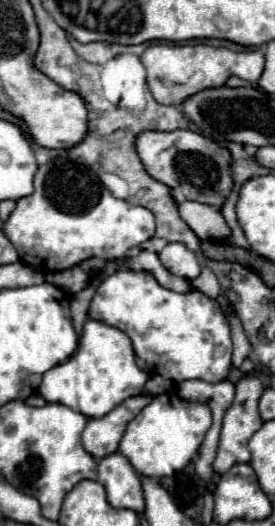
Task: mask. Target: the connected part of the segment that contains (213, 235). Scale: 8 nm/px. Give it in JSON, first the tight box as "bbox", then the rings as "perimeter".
{"bbox":[177,201,231,239],"perimeter":[[[181,201],[177,205],[181,219],[193,229],[193,233],[201,239],[229,239],[231,231],[225,223],[225,219],[221,217],[217,207],[211,205],[203,205],[197,201]]]}

